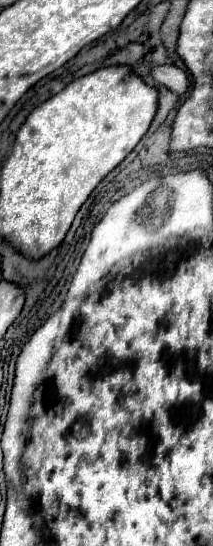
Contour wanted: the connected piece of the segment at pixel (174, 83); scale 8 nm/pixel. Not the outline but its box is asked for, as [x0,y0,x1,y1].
[152,65,188,95]

